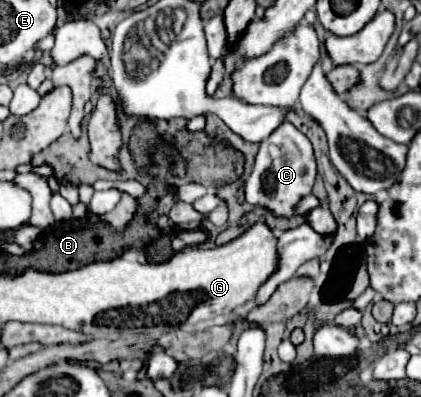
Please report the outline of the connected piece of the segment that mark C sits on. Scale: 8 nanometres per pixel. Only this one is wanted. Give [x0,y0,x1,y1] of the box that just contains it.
[245,121,317,215]

